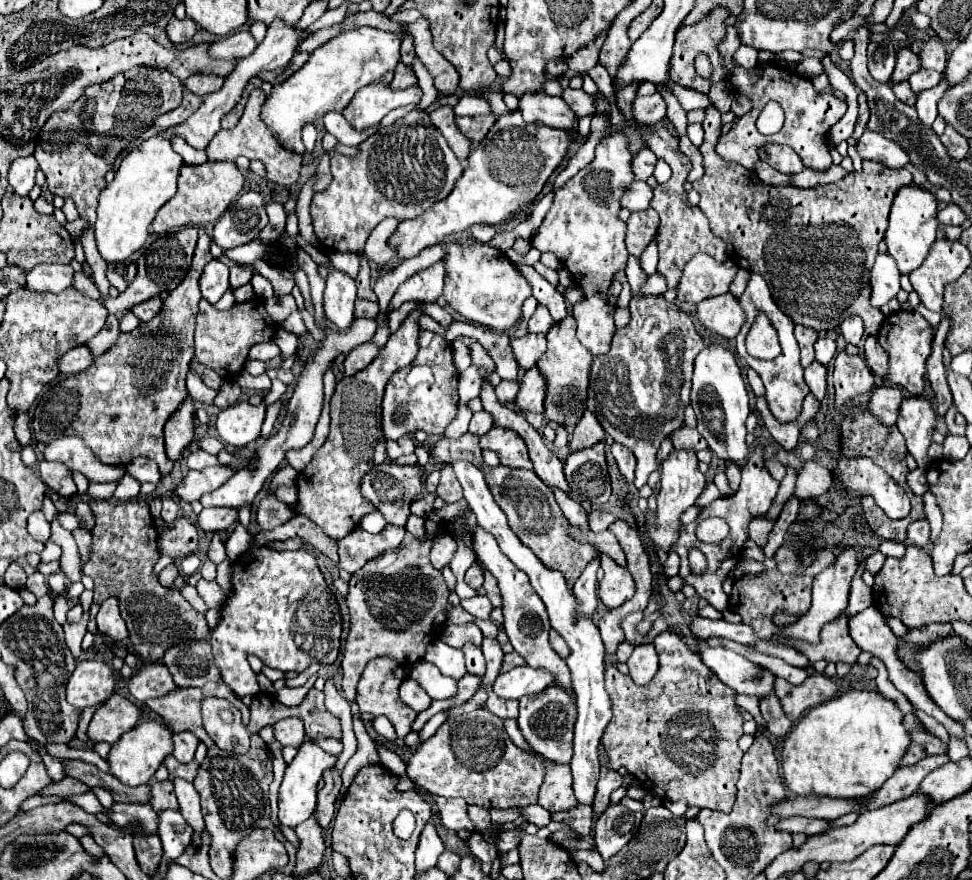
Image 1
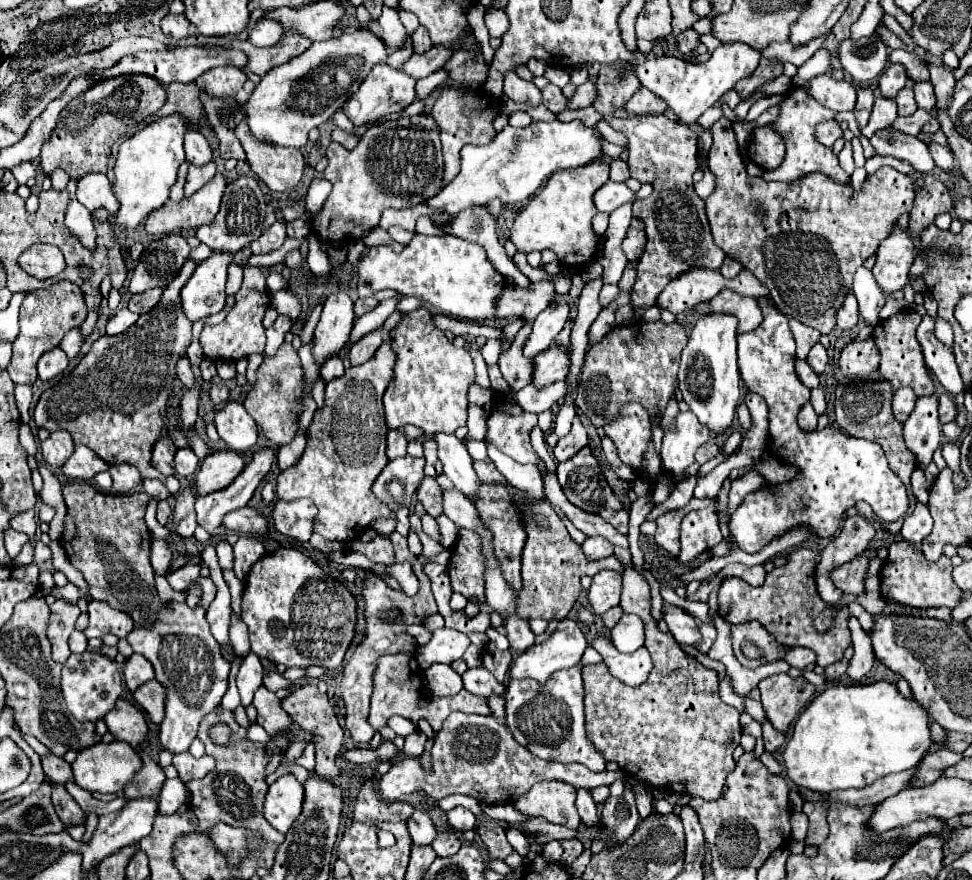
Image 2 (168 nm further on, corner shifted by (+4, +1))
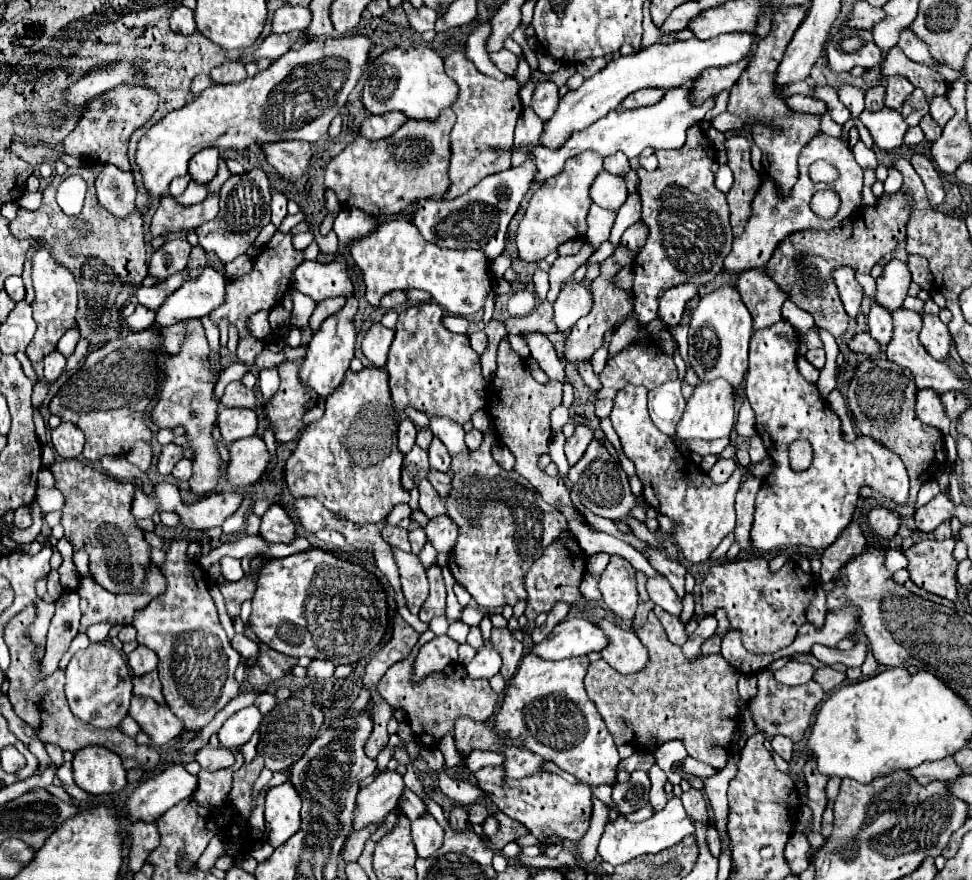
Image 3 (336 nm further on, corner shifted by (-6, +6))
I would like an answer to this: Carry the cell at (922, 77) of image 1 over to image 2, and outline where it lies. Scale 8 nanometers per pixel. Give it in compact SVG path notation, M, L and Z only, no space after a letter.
M930 81L914 83L912 89L914 89L914 95L916 95L918 107L922 107L922 109L932 109L932 107L936 105L936 99L934 99L934 87L932 87Z

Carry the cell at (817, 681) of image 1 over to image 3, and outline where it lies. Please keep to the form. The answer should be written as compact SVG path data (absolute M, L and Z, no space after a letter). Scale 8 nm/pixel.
M772 670L758 672L758 694L748 700L748 708L752 714L752 720L760 732L764 732L766 740L772 740L774 736L782 734L792 738L794 742L800 742L810 728L810 718L816 710L816 706L824 700L824 690L814 680L802 684L802 686L784 686L778 684L772 676Z

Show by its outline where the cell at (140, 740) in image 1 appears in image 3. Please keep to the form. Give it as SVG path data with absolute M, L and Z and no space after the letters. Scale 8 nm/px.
M86 746L72 760L74 782L92 796L120 792L126 786L126 770L118 754L104 746Z

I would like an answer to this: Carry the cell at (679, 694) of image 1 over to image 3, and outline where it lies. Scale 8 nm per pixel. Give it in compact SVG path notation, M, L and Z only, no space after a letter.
M653 611L649 612L646 624L642 628L638 628L636 634L642 640L642 644L648 648L648 664L644 670L640 670L636 674L622 676L603 659L600 659L598 662L590 662L586 680L584 680L588 696L598 706L616 746L630 744L636 750L648 750L652 742L664 744L668 740L684 738L684 746L692 758L696 758L700 762L708 762L714 768L722 770L726 766L732 738L736 734L734 730L738 728L738 712L740 710L736 706L736 700L740 696L736 690L736 682L738 682L740 674L720 654L702 656L698 660L686 660L680 646L674 646L666 638L666 632Z

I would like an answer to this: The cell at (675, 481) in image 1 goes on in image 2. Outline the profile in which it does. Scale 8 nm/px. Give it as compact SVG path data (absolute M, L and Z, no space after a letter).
M678 413L676 417L676 433L664 433L660 457L662 469L668 477L684 479L686 469L694 463L696 449L710 439L710 431L700 425L694 413Z

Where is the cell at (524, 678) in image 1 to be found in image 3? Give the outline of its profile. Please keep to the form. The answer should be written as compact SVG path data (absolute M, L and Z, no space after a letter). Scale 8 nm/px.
M572 616L554 626L544 642L532 646L532 652L546 660L564 660L600 652L608 646L608 636L598 624L582 616Z

